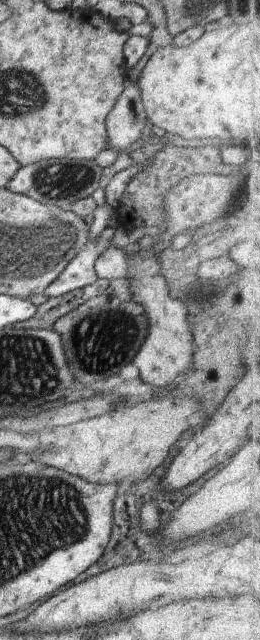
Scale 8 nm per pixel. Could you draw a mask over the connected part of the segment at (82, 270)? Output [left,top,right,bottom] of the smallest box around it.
[41,227,114,298]

